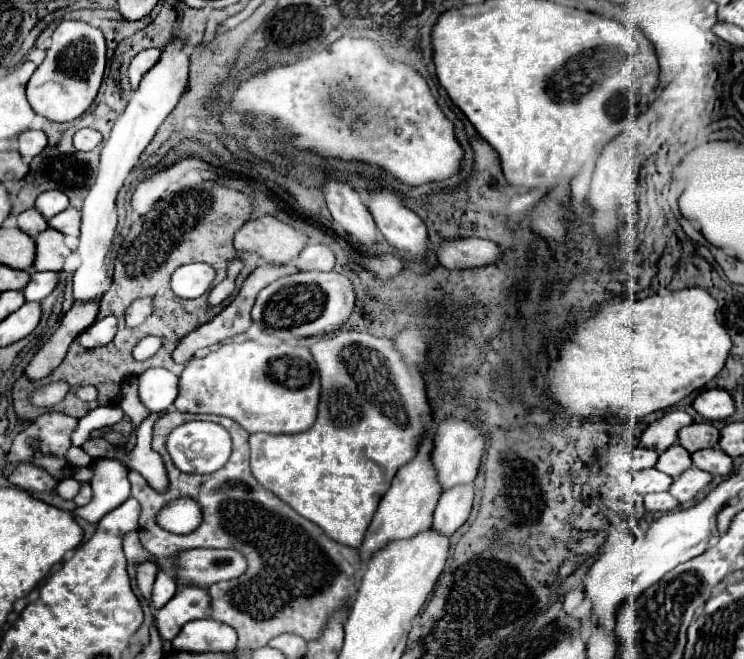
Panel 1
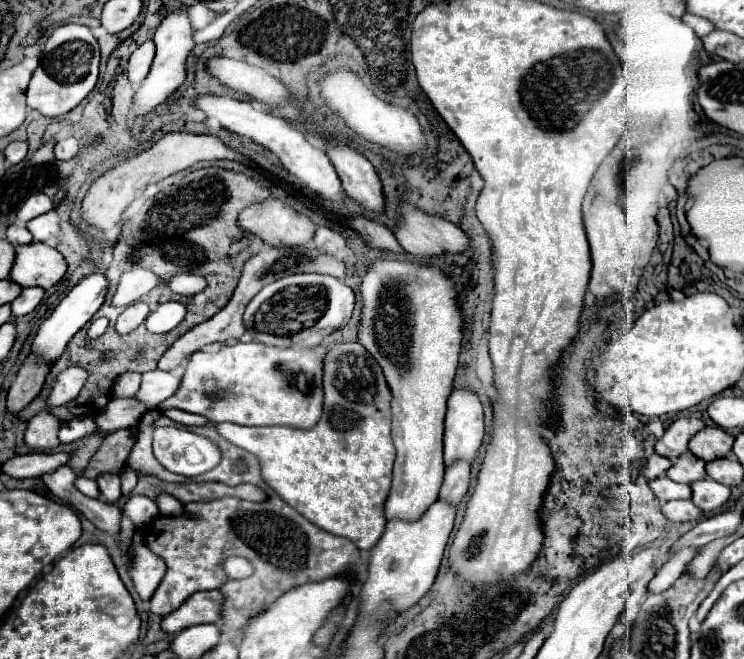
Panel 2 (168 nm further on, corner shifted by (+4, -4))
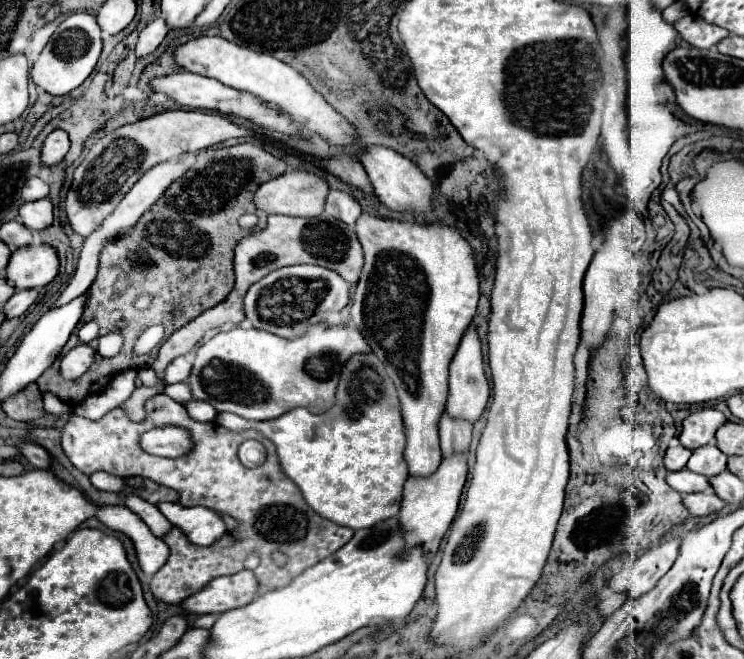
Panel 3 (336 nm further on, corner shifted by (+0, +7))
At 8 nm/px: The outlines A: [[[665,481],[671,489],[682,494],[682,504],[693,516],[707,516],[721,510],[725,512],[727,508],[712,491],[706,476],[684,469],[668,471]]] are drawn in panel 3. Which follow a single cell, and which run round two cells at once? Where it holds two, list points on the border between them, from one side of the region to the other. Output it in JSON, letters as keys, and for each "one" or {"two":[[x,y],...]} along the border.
{"A":{"two":[[712,491],[693,491],[682,495]]}}

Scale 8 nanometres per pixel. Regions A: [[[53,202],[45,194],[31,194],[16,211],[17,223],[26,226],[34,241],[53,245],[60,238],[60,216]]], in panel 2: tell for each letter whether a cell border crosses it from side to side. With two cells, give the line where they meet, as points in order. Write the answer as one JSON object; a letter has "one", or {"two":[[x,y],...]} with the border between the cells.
{"A":{"two":[[55,209],[39,214],[24,224]]}}

